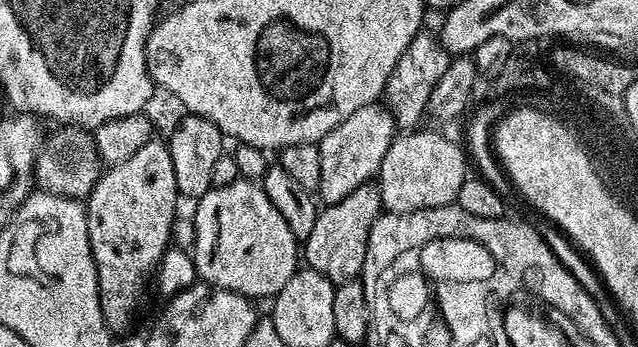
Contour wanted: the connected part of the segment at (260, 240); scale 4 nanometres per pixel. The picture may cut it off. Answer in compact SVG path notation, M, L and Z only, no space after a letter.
M242 179L229 183L229 187L213 187L203 197L198 198L195 209L195 272L200 282L215 286L216 289L228 289L230 293L239 293L243 297L274 298L276 293L289 283L295 270L301 265L301 245L296 241L293 231L281 219L281 211L269 203L262 184Z

